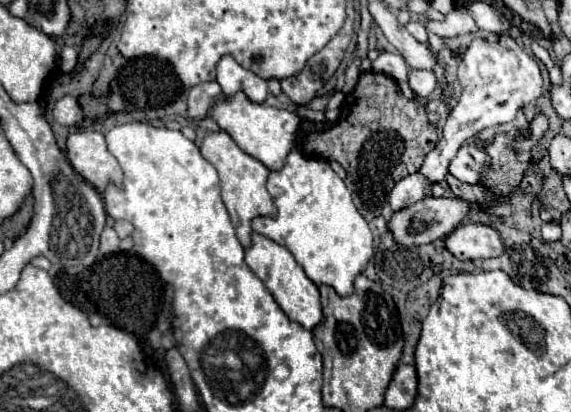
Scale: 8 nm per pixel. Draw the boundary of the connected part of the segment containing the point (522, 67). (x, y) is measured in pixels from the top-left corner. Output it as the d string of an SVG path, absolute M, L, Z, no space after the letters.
M479 34L471 42L459 64L459 84L461 96L447 118L443 140L435 146L435 150L427 154L423 166L419 168L423 178L427 178L431 184L445 180L447 164L457 154L463 140L471 138L483 128L513 122L517 110L521 110L525 104L535 104L543 92L543 78L537 60L519 48L515 40L497 34Z

